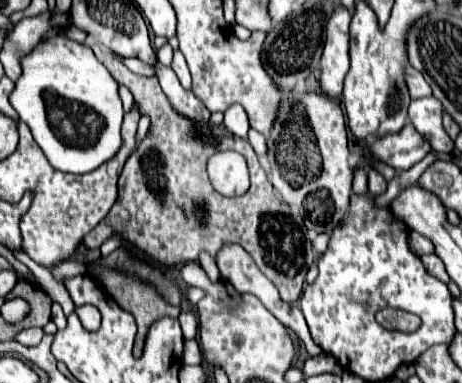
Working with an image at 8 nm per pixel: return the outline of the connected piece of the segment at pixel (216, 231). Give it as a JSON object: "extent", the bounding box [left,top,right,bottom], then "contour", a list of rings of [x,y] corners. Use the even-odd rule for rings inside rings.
{"extent":[82,45,314,303],"contour":[[[92,45],[92,49],[112,77],[132,91],[140,111],[150,115],[152,123],[148,135],[128,157],[122,169],[118,181],[118,201],[104,221],[100,221],[82,239],[82,243],[90,249],[98,249],[112,233],[120,231],[126,243],[138,247],[150,259],[164,265],[196,261],[202,251],[216,257],[226,243],[238,243],[252,255],[258,269],[278,287],[280,297],[286,303],[294,303],[302,293],[306,273],[314,261],[312,245],[306,237],[302,217],[276,199],[274,187],[260,167],[248,139],[232,135],[224,125],[198,125],[196,121],[176,113],[168,97],[164,97],[156,77],[144,77],[128,71],[102,45]],[[228,149],[244,155],[250,169],[250,189],[232,199],[212,189],[206,171],[208,159],[214,153]]]}

